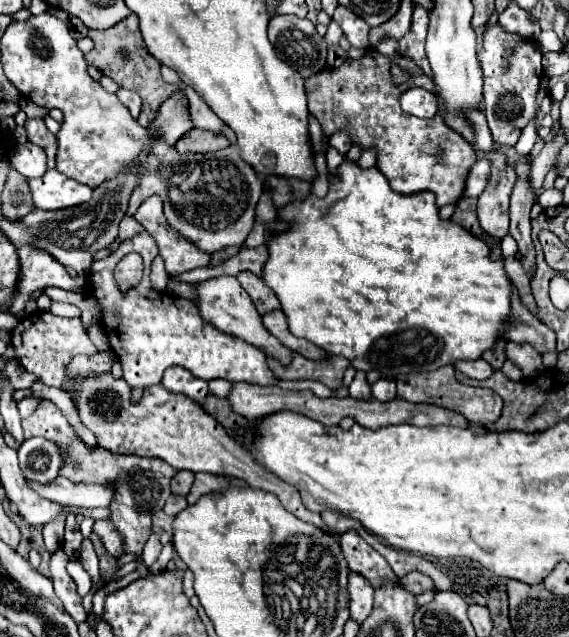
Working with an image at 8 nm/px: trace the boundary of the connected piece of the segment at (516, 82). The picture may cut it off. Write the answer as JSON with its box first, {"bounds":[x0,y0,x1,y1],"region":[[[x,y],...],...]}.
{"bounds":[478,24,542,144],"region":[[[500,24],[490,26],[482,38],[482,50],[478,52],[484,70],[484,100],[486,120],[496,144],[516,144],[522,128],[536,112],[536,92],[540,90],[542,76],[542,52],[534,40],[522,34],[504,32]]]}

